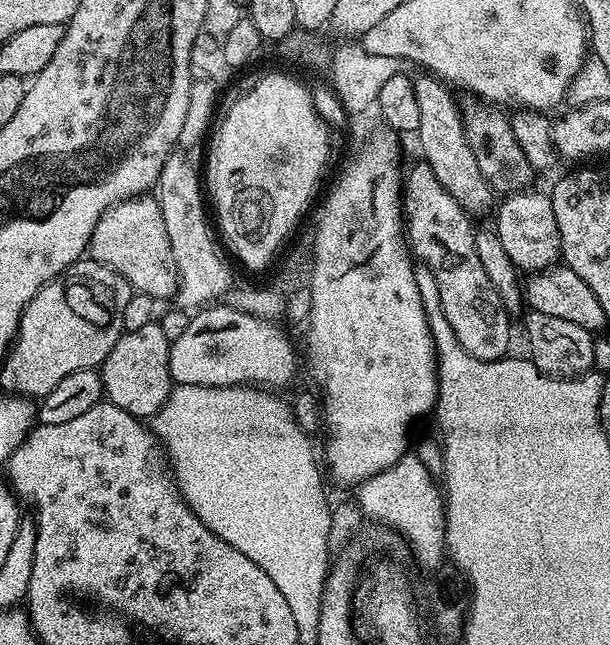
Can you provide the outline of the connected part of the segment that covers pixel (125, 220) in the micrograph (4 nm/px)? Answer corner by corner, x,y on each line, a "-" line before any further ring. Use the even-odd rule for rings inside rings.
155,195
134,196
130,200
121,200
105,210
98,226
94,226
94,234
88,243
88,252
91,259
97,260
99,264
107,264
118,274
122,274
122,278
126,278
126,282
139,295
141,292
142,295
149,296
152,300
168,301
175,297
180,279
176,276
176,263
172,260
170,238
166,238
162,210

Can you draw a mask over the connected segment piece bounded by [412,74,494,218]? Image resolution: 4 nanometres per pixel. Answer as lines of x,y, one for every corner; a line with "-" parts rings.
420,74
412,81
414,98
418,102
418,130
415,139
420,139
420,152
423,163
432,167
434,178
458,202
458,206
468,213
469,217
477,218
488,207
491,209
494,189
478,167
478,158
474,158
474,150
466,142
464,120
461,107
452,98
452,91
445,81
431,75

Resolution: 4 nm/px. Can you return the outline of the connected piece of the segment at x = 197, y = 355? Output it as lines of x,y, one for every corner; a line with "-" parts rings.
220,302
199,309
189,319
186,331
171,341
168,365
173,381
177,385
211,388
255,386
261,390
280,390
276,388
286,387
296,376
296,352
291,338
276,322
225,304

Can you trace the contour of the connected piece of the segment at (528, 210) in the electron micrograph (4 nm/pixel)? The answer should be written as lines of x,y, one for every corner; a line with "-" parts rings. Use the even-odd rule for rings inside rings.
525,190
522,192
513,192
505,195
504,200
495,209
496,224
494,231
498,238
501,239
502,247
506,250
506,254
513,261
516,267
525,273
541,272
544,268
553,267
561,259
560,235
558,234
558,218
554,218
554,206
552,205
551,195
547,191
532,192
533,190

